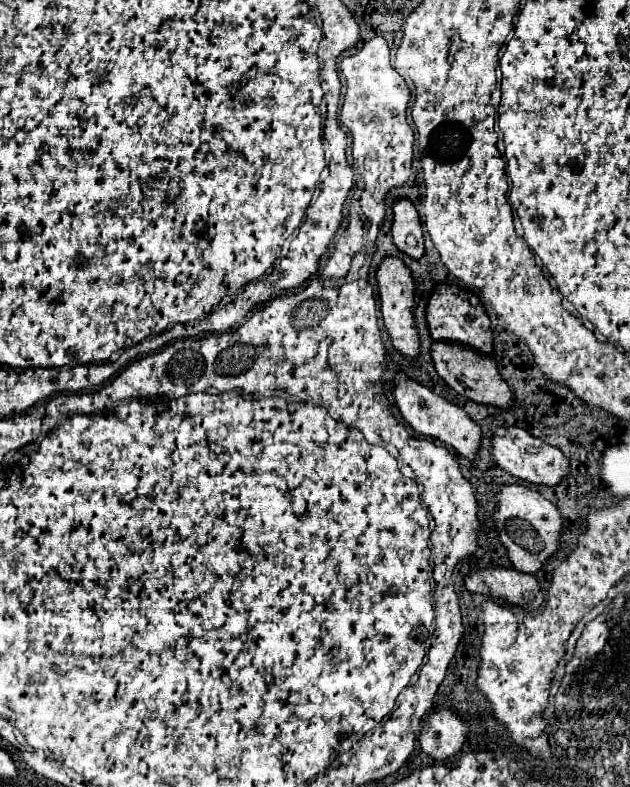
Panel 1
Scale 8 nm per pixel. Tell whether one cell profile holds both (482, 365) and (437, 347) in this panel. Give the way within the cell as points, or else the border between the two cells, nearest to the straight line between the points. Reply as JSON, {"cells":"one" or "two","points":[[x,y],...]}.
{"cells":"one","points":[[454,360]]}

